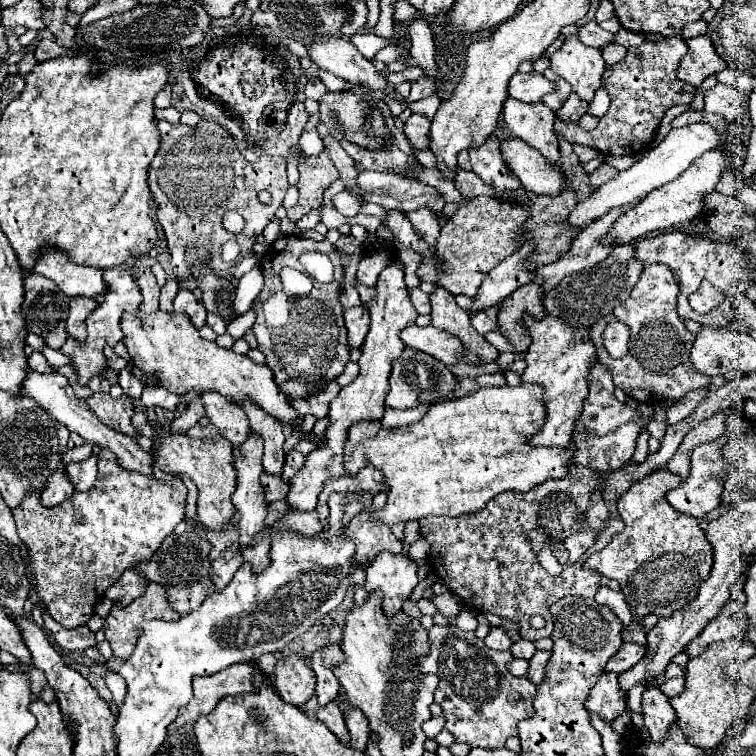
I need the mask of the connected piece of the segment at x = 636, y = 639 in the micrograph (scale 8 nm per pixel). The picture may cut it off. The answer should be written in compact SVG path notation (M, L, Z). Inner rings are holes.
M632 621L632 625L622 631L622 639L624 641L630 641L630 643L638 643L638 645L646 645L646 631L642 629L642 625L638 621Z

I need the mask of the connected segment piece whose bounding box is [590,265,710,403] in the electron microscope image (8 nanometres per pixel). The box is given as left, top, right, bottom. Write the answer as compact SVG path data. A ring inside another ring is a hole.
M666 265L644 267L630 297L590 329L590 341L596 347L598 361L606 367L612 365L610 369L614 385L640 403L662 403L668 399L678 401L686 393L706 387L710 383L708 377L692 371L692 363L688 357L692 347L692 333L684 327L676 313L676 297L678 283ZM614 319L630 327L628 355L624 355L622 359L608 357L608 351L602 341L606 325Z

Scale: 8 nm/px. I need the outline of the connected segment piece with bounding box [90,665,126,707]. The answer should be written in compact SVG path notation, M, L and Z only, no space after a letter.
M94 665L90 671L92 671L92 673L98 673L98 675L104 677L108 689L110 689L112 695L114 695L114 703L120 707L120 705L124 703L124 697L126 697L126 681L124 681L118 673L106 671L104 665Z

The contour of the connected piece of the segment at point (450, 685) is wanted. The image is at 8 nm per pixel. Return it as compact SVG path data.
M434 625L430 629L430 653L422 659L422 671L440 677L434 699L442 707L446 729L456 741L498 749L504 747L506 739L518 735L518 721L534 715L532 699L536 697L536 685L510 675L506 669L510 659L510 651L488 651L484 641L456 625Z

